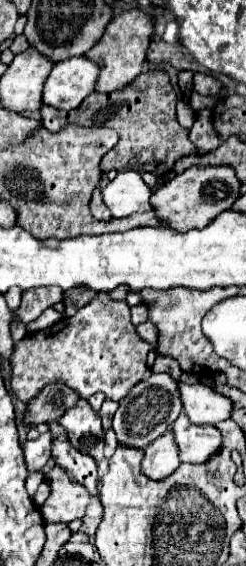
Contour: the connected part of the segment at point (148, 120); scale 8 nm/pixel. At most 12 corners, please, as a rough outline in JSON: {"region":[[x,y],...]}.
{"region":[[161,70],[77,110],[41,108],[47,130],[105,126],[101,170],[165,176],[195,148]]}

